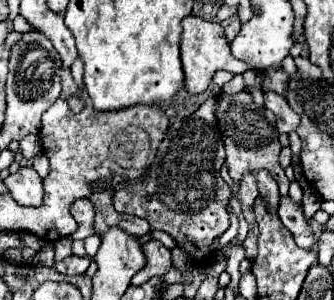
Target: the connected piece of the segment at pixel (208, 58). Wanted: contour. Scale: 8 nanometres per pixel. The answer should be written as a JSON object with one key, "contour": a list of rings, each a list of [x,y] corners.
{"contour":[[[187,16],[183,20],[183,36],[181,36],[181,60],[183,60],[183,74],[185,74],[185,88],[189,94],[197,96],[207,90],[211,78],[217,70],[229,70],[233,74],[241,74],[251,68],[247,63],[233,60],[231,48],[225,40],[225,32],[221,24],[199,20],[197,16]]]}

